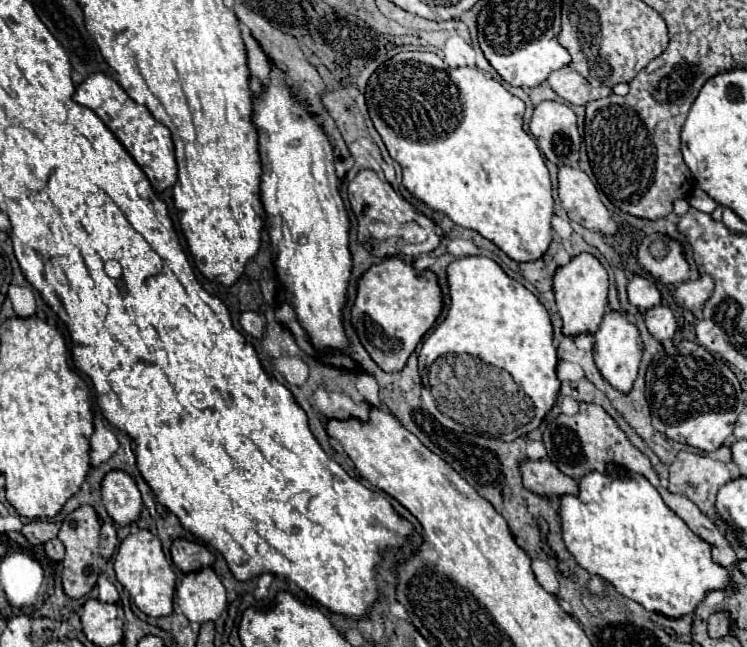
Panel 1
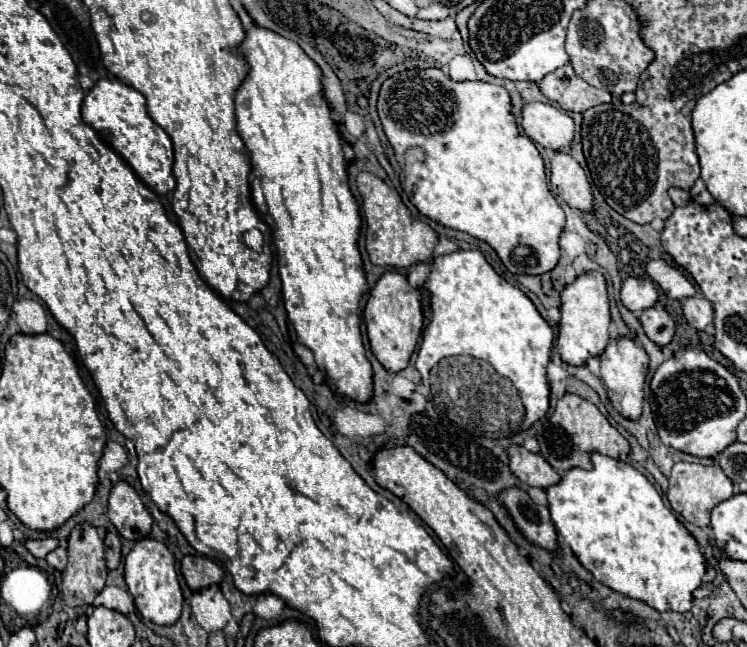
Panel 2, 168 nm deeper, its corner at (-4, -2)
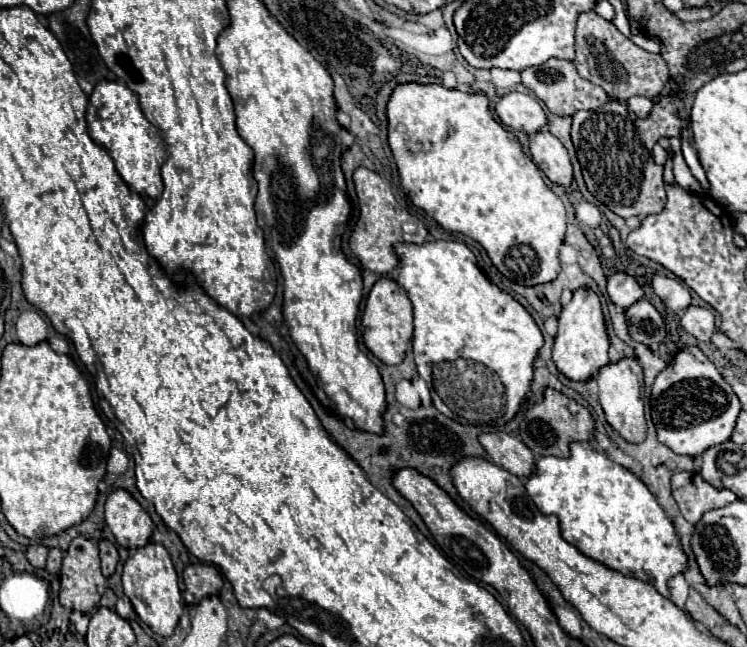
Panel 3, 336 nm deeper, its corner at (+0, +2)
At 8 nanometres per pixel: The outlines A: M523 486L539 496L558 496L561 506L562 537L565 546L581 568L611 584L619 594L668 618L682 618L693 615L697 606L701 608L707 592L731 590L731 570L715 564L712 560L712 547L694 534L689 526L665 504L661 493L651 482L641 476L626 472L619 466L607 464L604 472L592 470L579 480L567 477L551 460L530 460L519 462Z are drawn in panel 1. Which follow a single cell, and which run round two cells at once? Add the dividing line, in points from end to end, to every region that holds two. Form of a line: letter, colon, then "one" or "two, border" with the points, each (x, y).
A: two, border (576, 480), (577, 490), (574, 494), (567, 493), (558, 496)

